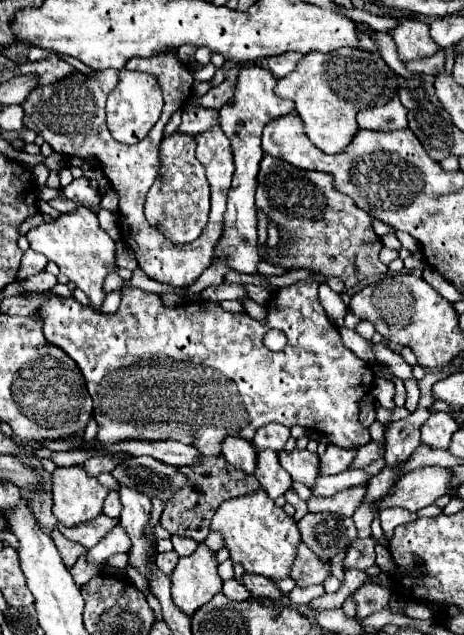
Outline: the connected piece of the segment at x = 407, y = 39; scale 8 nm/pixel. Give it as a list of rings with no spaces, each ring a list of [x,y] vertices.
[[[400,20],[400,26],[390,32],[398,46],[398,56],[402,62],[434,56],[440,46],[430,38],[430,26],[420,20]]]

